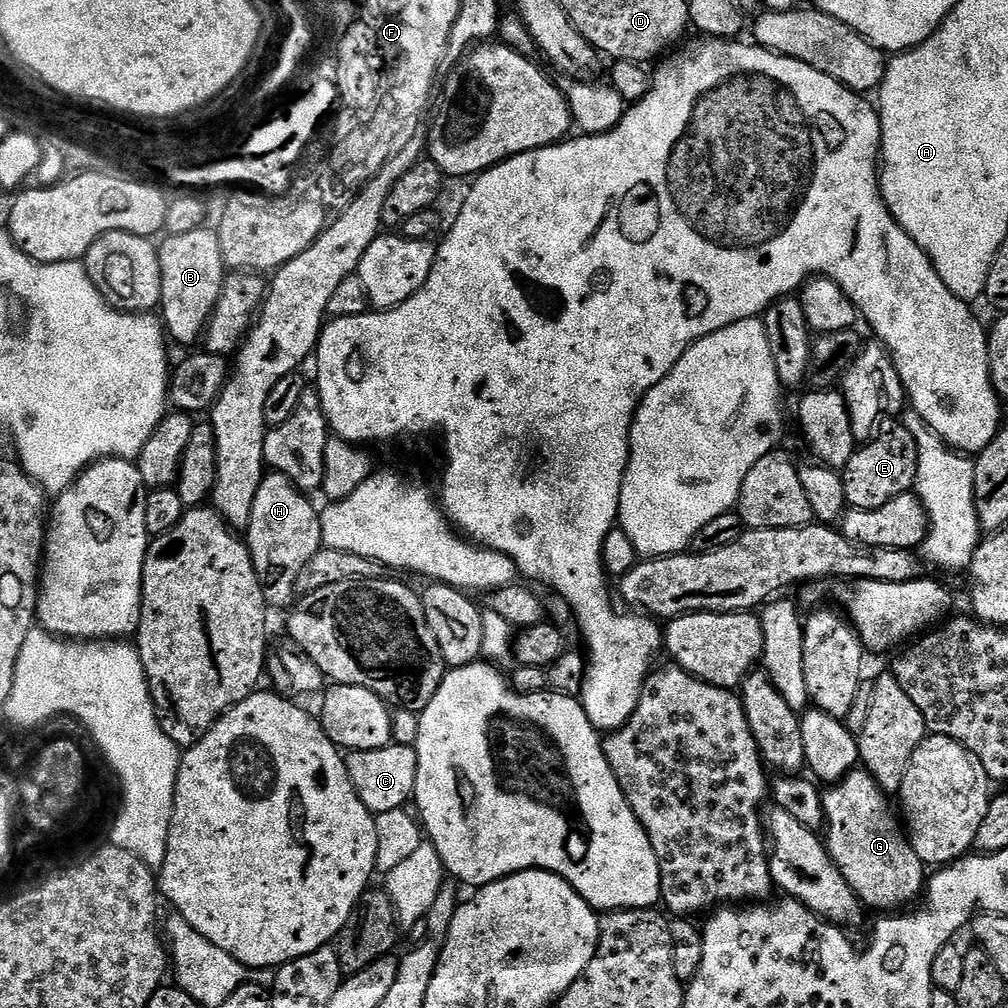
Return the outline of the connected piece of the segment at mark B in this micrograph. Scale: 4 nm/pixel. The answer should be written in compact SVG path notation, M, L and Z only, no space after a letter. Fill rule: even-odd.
M205 226L198 230L190 230L190 234L168 236L165 244L159 245L160 265L162 266L162 298L158 309L159 319L162 321L165 333L173 341L180 344L192 344L201 339L204 329L208 327L208 320L212 317L214 306L222 294L222 286L226 269L222 258L222 246L218 242L216 228Z

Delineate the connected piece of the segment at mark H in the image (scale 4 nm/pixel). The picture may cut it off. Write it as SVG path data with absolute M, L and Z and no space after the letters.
M275 470L269 471L262 486L258 486L254 510L250 510L246 543L269 609L293 607L302 570L323 545L321 513L308 500L311 499L296 487L295 482Z

